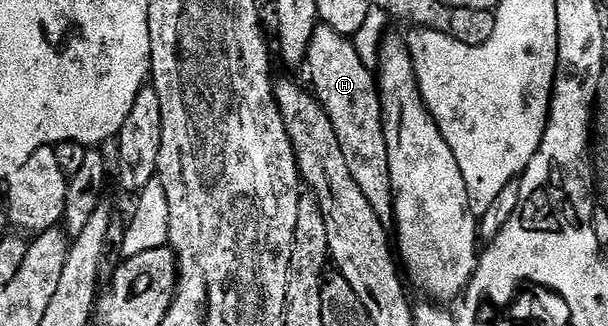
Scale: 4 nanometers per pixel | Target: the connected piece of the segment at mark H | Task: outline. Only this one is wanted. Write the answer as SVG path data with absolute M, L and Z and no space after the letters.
M323 24L317 25L308 45L307 70L312 77L314 97L324 107L326 116L330 116L350 176L354 176L358 188L362 188L362 196L366 196L370 208L374 208L381 221L391 223L394 199L377 75L364 63L362 56L358 56L356 43L351 37L334 32L334 28Z

